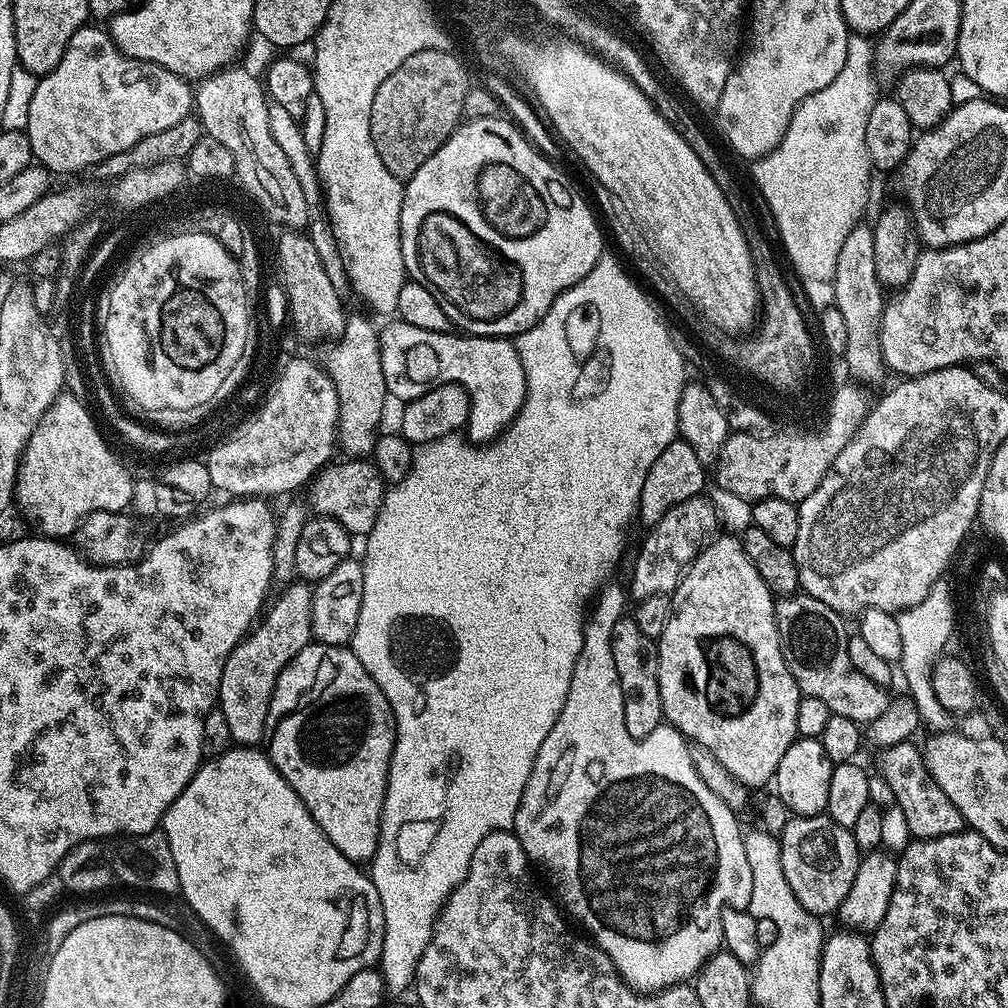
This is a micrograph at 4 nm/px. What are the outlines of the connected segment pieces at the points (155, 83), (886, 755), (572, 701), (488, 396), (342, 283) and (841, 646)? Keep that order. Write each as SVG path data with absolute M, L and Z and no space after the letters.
M85 26L77 30L74 38L70 38L66 54L62 54L62 62L58 62L58 66L54 66L54 70L50 70L35 81L36 89L33 90L32 97L28 100L28 125L26 125L26 131L28 133L28 141L32 147L32 155L35 163L42 168L47 168L53 174L59 174L59 172L80 172L83 168L88 168L88 170L95 169L96 165L101 164L106 158L110 158L114 154L128 152L135 144L142 142L142 138L150 138L150 134L158 134L158 130L167 130L168 127L174 126L174 122L182 122L182 118L186 118L194 108L194 92L190 87L189 81L183 80L181 76L166 70L162 66L127 56L125 52L120 51L120 48L105 29L103 32L100 28L92 27Z
M915 743L899 744L893 748L885 748L879 753L879 773L890 782L890 790L894 790L894 802L906 814L906 822L910 826L913 837L917 840L933 840L946 834L958 834L965 831L966 825L958 806L942 794L938 782L929 774L924 766L924 756Z
M611 582L605 583L603 587L599 589L598 595L595 597L596 605L591 605L590 615L585 619L584 622L584 641L582 642L582 650L578 654L578 662L574 666L574 678L572 679L572 685L570 686L570 694L566 694L566 706L562 706L562 714L558 714L558 722L554 722L554 727L550 729L550 734L546 734L546 742L542 742L542 746L538 746L538 754L534 758L534 766L530 770L530 778L526 782L526 790L522 794L522 802L518 806L518 814L516 815L516 822L514 825L514 831L518 842L522 842L522 850L526 850L529 861L533 865L545 868L550 875L556 879L556 892L555 895L558 897L559 903L562 905L563 911L567 913L573 921L581 920L582 923L588 927L587 935L591 937L596 945L603 950L614 962L620 976L623 977L628 984L632 985L633 988L645 993L651 994L659 991L661 988L668 988L672 984L683 984L691 981L695 977L696 973L699 972L704 961L711 958L715 952L721 951L722 948L722 910L726 907L730 908L743 908L747 909L752 903L752 887L754 882L750 878L750 862L746 862L746 850L744 849L744 832L738 821L737 813L731 812L726 806L726 802L722 802L722 798L717 798L708 787L706 782L702 782L702 778L698 778L698 770L694 770L694 762L690 758L690 750L688 749L689 741L684 735L677 730L677 728L671 726L661 726L655 728L653 732L648 735L644 740L636 740L626 730L626 722L624 721L624 715L622 714L622 686L618 682L618 670L614 670L614 654L612 653L612 635L614 634L614 622L618 622L620 617L625 615L626 608L624 608L624 596L626 600L626 592L619 588L616 584L610 584Z
M403 322L395 323L388 324L385 328L383 326L379 333L382 372L385 374L389 397L397 396L400 402L407 402L443 384L457 384L464 388L472 403L468 419L470 429L472 428L471 443L476 446L495 441L520 415L520 407L524 405L526 394L526 374L522 370L520 349L511 339L503 336L469 336L457 334L452 330L431 332L418 330L418 326L410 326Z
M269 103L268 117L270 118L270 134L274 134L274 142L278 142L282 154L286 154L287 160L290 161L290 170L294 170L294 178L298 178L298 184L302 187L302 194L305 195L308 218L307 235L310 236L312 243L314 243L318 258L321 259L329 281L333 283L334 290L345 293L350 286L348 275L345 272L345 263L342 262L341 251L338 250L337 239L334 238L333 226L328 220L320 175L316 172L314 156L306 148L301 121L297 117L290 115L282 106L273 103Z
M797 594L781 596L776 600L776 625L782 654L790 674L801 693L818 698L830 706L833 716L850 718L861 726L867 726L889 708L889 689L882 684L870 682L866 674L851 671L848 653L849 629L844 629L845 617L835 612L818 598Z

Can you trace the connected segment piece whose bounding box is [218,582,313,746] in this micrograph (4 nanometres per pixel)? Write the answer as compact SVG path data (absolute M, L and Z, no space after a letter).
M295 582L276 601L271 601L270 607L263 613L262 619L249 631L248 635L240 641L238 646L234 646L234 650L226 658L226 666L222 666L222 678L220 679L220 694L218 697L218 706L222 710L222 714L226 714L226 722L230 725L230 734L232 735L233 741L240 746L256 746L264 740L264 731L266 730L266 714L270 714L270 698L274 694L276 689L276 683L278 678L282 674L282 670L288 664L291 664L293 658L305 648L307 644L313 643L312 639L312 589L313 585L308 582Z

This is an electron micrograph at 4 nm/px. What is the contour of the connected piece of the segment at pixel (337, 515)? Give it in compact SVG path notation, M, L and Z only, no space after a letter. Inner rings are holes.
M348 458L345 460L345 464L331 463L313 481L310 508L315 515L331 516L347 530L349 536L364 538L367 537L368 531L378 518L378 510L382 510L386 481L371 459Z

